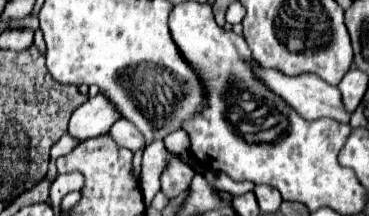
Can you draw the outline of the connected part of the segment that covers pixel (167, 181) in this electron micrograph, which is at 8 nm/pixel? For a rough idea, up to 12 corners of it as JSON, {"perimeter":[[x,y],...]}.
{"perimeter":[[172,154],[160,176],[162,194],[176,198],[194,172]]}

